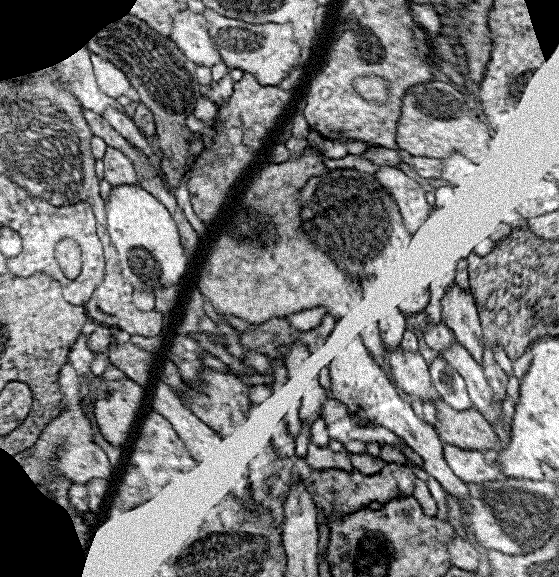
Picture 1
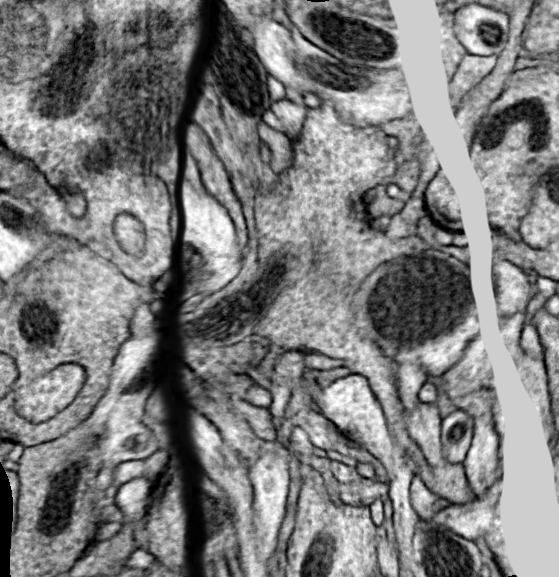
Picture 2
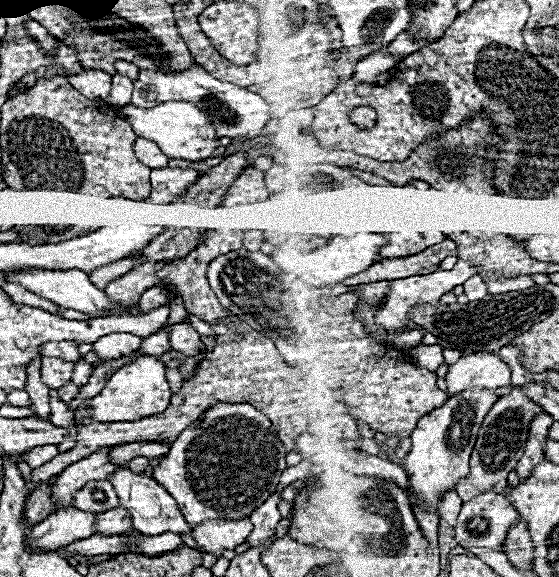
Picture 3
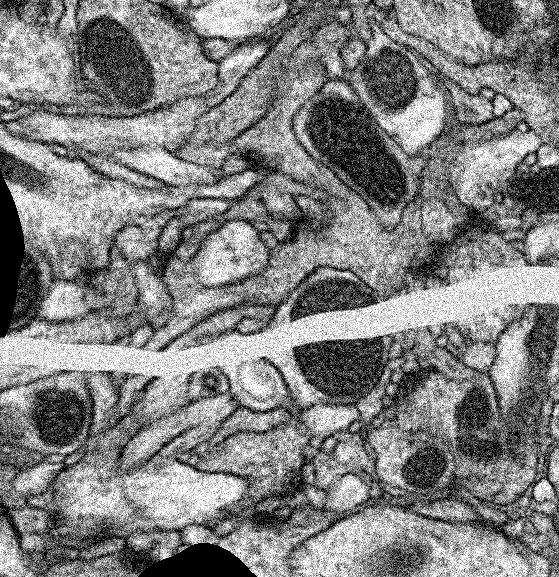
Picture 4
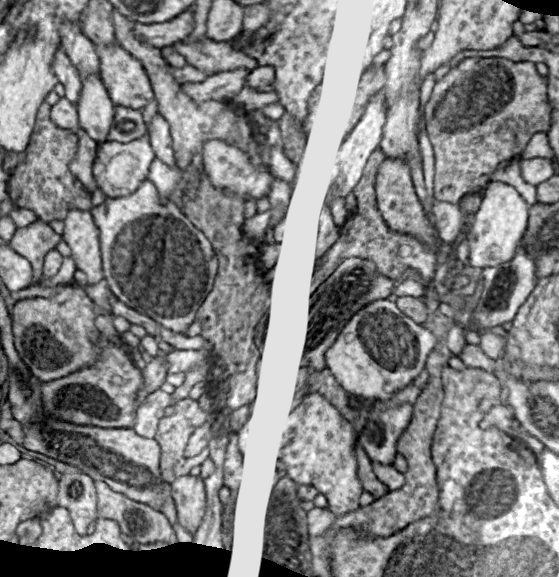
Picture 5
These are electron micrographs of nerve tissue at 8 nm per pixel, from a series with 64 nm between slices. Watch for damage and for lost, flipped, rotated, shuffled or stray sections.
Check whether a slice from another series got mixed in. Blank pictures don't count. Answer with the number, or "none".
none

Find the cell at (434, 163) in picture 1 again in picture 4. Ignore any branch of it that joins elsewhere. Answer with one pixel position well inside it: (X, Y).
(371, 406)

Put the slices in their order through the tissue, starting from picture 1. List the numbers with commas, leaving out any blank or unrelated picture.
1, 2, 3, 4, 5

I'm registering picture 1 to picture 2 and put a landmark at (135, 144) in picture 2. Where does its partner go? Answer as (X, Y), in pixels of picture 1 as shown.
(47, 177)

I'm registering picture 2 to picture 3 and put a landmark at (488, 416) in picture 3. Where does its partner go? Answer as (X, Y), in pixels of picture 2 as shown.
(330, 51)

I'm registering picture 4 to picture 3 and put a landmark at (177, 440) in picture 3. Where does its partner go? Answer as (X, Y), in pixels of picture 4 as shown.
(282, 302)

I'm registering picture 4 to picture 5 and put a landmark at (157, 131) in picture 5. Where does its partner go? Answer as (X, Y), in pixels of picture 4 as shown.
(208, 331)

